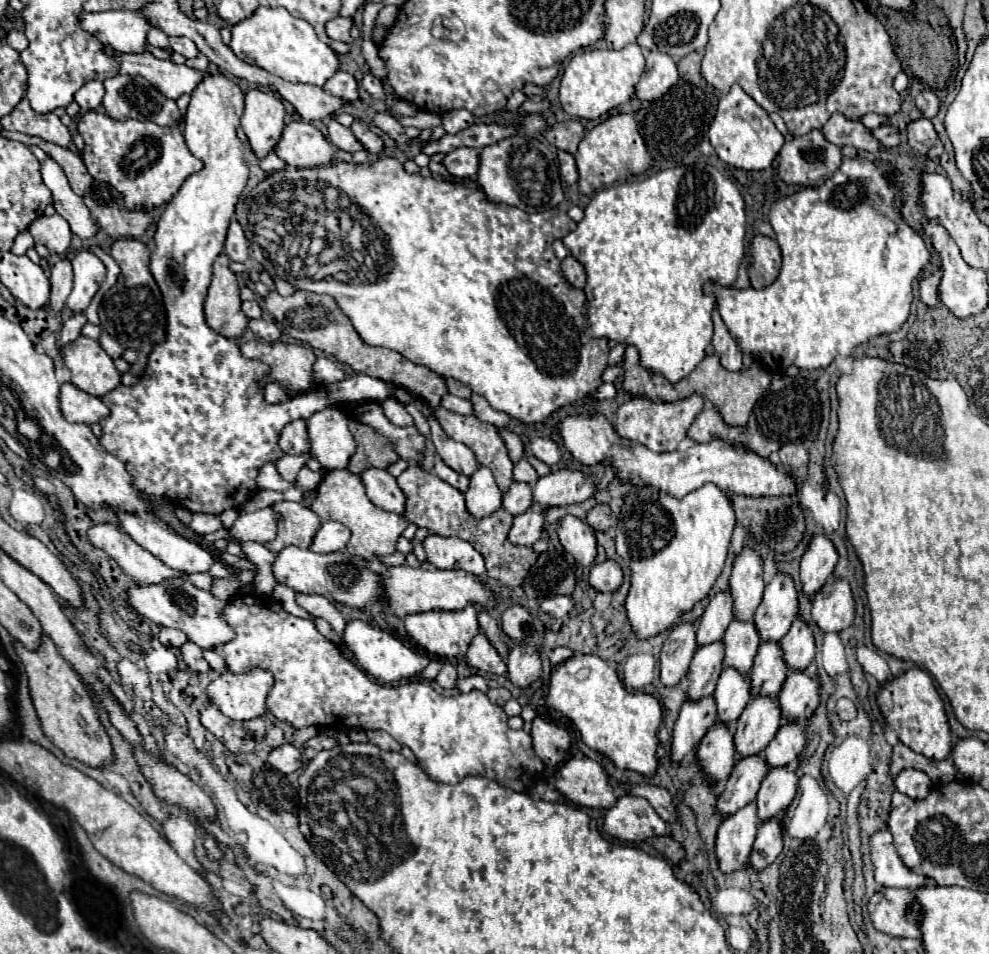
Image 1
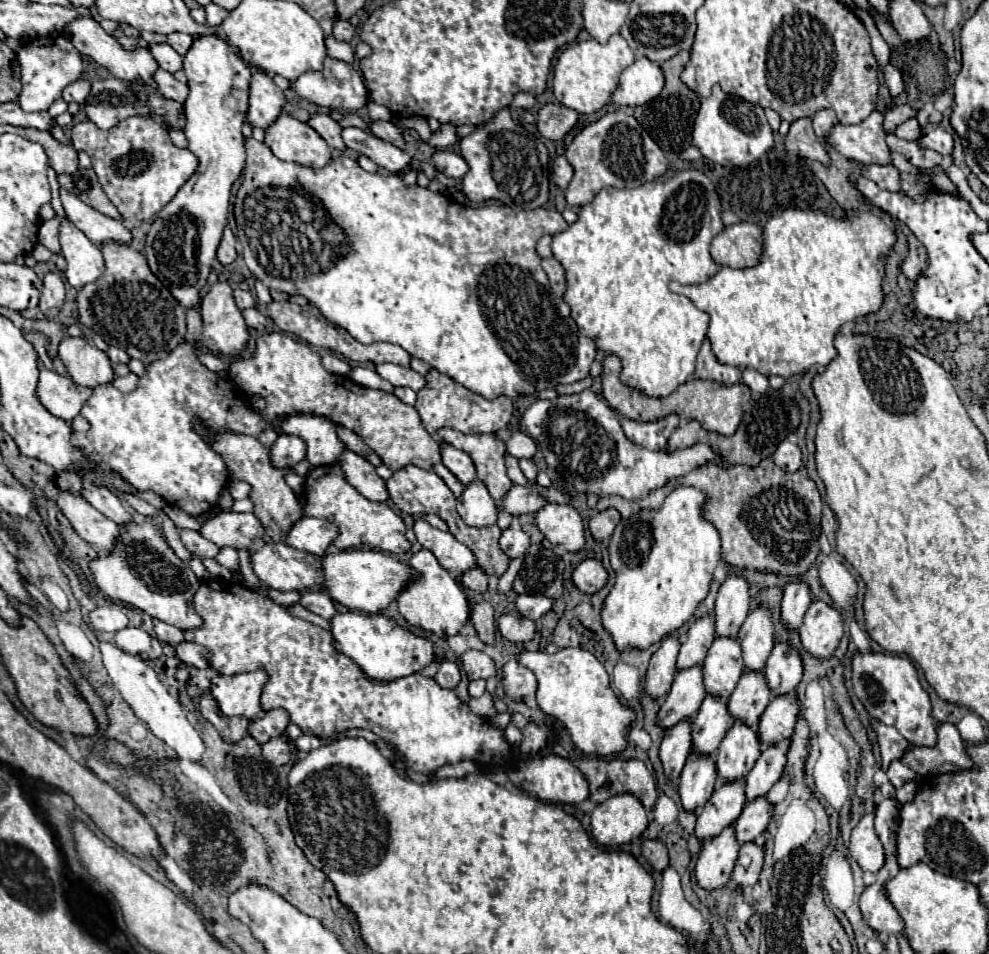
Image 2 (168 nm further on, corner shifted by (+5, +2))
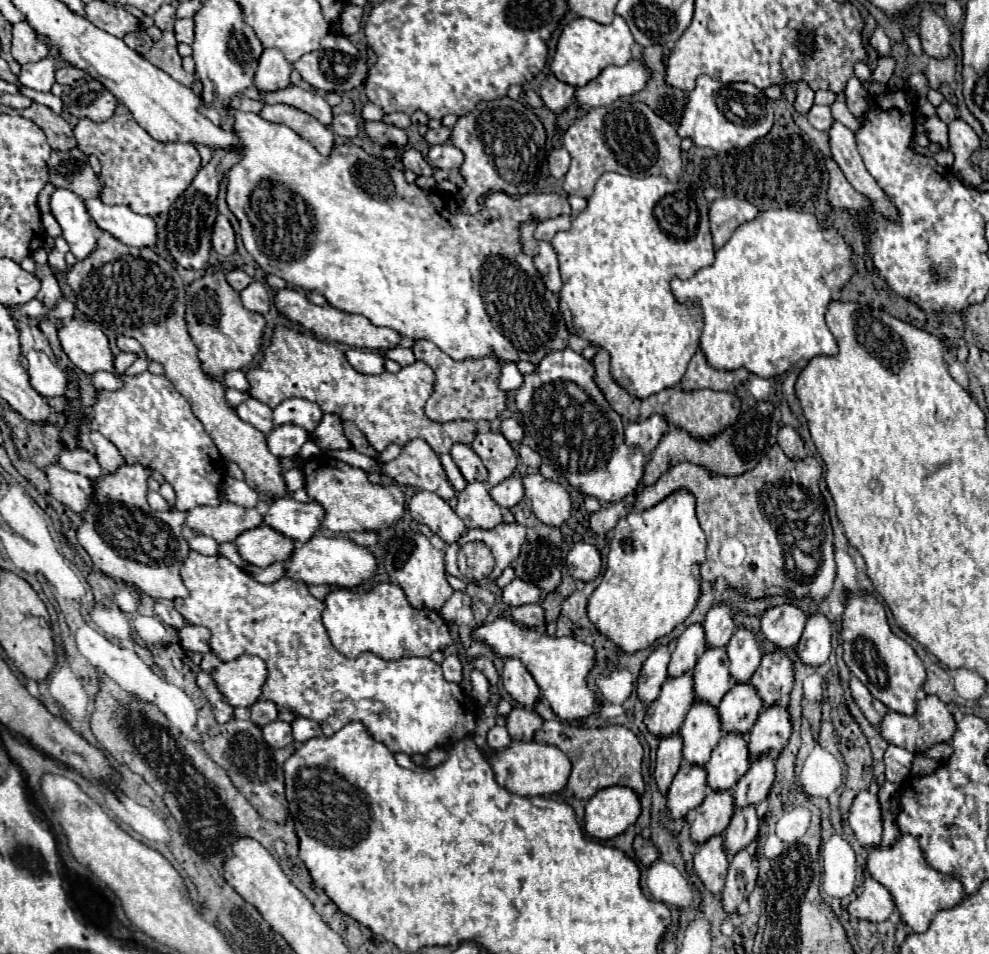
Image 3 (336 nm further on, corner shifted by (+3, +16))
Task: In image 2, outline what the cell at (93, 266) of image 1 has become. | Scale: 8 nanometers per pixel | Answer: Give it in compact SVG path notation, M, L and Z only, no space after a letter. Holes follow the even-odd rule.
M50 168L48 170L50 186L52 186L52 202L50 206L54 208L56 216L60 218L60 244L62 244L62 256L66 258L66 278L68 282L78 290L84 284L90 284L98 280L104 272L104 260L100 248L86 238L82 230L78 230L68 218L60 202L60 186L56 180L56 172Z

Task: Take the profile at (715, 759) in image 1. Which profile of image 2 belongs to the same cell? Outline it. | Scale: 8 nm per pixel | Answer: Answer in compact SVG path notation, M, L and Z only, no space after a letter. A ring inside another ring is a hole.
M690 754L678 782L678 796L686 812L694 812L698 806L704 806L716 786L716 766L712 756Z

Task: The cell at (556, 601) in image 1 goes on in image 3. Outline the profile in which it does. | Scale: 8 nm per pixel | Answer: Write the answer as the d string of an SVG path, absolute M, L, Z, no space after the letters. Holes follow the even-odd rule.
M516 578L502 590L502 600L510 606L538 604L538 602L542 602L542 590L530 582Z

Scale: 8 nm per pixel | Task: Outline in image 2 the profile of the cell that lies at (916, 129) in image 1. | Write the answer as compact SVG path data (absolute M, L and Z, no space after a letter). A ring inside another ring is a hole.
M934 124L922 126L922 132L924 132L924 136L918 142L920 146L936 150L944 158L952 156L952 150L954 150L954 136L952 134L948 134L942 126L934 126Z

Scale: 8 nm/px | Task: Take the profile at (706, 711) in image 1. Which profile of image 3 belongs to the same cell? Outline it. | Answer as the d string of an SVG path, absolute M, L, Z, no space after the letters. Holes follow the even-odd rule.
M680 734L660 738L660 748L656 756L656 772L654 778L658 782L660 792L668 792L680 764L682 764L682 740Z

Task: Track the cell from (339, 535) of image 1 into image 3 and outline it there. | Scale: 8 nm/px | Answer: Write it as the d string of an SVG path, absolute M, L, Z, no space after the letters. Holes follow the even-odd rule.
M278 498L270 504L264 524L280 534L304 544L308 542L324 520L324 508L318 502L296 502L294 498Z

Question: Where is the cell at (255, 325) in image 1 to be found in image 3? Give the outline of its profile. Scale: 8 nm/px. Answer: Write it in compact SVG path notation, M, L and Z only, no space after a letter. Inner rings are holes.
M252 282L240 296L242 296L244 308L248 308L252 312L258 312L258 314L266 314L268 312L270 296L268 296L268 290L266 290L266 284Z

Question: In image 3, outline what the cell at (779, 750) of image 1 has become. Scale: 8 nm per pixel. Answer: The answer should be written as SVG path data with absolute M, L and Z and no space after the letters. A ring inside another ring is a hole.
M762 754L756 758L748 772L738 780L738 784L732 788L736 806L748 806L748 804L760 804L762 798L768 796L770 786L774 782L776 772L776 758L774 754Z

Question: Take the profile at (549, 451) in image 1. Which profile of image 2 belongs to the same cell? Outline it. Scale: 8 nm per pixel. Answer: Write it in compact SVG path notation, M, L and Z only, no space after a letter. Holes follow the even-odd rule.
M516 432L506 440L506 454L514 456L514 458L532 458L536 452L536 444L528 434Z

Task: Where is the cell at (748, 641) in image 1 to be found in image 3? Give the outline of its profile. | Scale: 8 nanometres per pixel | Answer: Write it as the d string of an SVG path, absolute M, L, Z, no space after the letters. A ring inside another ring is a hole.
M708 648L698 658L692 674L696 700L708 700L712 706L718 706L732 684L726 648Z

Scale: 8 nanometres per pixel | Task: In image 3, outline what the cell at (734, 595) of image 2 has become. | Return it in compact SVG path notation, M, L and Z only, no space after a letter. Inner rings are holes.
M728 602L714 604L704 620L704 632L706 632L706 642L708 646L720 646L724 648L734 632L734 608Z

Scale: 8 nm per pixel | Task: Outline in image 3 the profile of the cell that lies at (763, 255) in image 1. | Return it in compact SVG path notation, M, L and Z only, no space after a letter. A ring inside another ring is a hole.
M720 198L710 204L710 230L714 236L714 248L722 248L740 224L746 224L758 216L758 208L748 200Z

